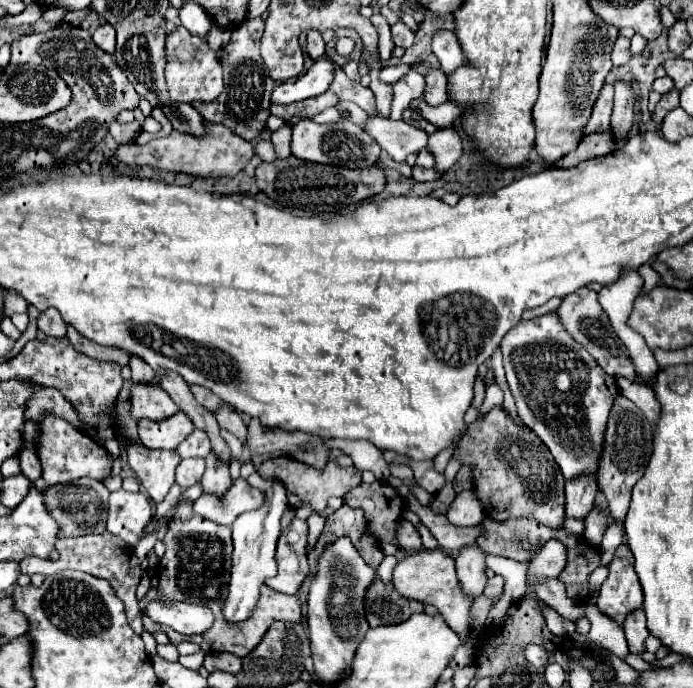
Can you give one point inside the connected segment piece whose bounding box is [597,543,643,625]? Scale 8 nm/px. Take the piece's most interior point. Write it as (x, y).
(621, 593)

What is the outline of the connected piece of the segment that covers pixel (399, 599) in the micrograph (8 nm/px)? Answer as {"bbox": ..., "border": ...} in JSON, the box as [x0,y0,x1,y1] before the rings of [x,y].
{"bbox":[363,577,423,627],"border":[[[379,577],[371,583],[371,587],[367,587],[363,607],[369,627],[397,625],[401,621],[407,621],[413,613],[423,611],[423,605],[419,601],[399,595],[393,583],[385,583]]]}

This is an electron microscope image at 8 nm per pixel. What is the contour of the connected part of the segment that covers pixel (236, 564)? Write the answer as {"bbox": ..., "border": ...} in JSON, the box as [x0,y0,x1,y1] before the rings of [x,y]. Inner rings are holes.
{"bbox":[223,473,287,623],"border":[[[259,473],[247,477],[249,485],[259,487],[265,491],[265,505],[257,511],[243,513],[233,523],[233,565],[231,565],[231,579],[229,579],[229,593],[223,605],[223,617],[227,623],[241,623],[253,615],[253,609],[259,599],[259,589],[265,579],[277,573],[275,565],[275,547],[281,535],[281,517],[287,509],[287,491],[275,479],[263,479]]]}

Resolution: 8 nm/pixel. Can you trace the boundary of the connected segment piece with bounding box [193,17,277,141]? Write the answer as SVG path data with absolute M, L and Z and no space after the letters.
M261 17L239 25L233 31L231 41L221 51L221 65L223 65L223 71L225 71L225 89L223 89L223 93L219 95L219 99L215 99L211 103L201 103L201 101L193 103L193 107L207 121L223 123L231 131L235 131L235 135L239 135L247 141L253 141L265 129L267 117L271 115L269 113L271 91L277 87L277 81L273 81L267 75L267 67L263 67L263 61L261 61L261 55L259 55L261 37L263 37L263 19Z

